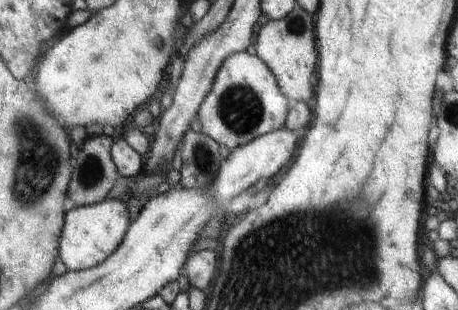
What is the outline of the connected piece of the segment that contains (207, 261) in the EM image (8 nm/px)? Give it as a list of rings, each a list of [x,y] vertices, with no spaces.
[[[202,250],[190,256],[185,274],[191,286],[199,291],[210,291],[211,281],[219,273],[219,266],[215,250]]]

